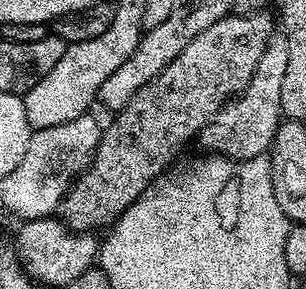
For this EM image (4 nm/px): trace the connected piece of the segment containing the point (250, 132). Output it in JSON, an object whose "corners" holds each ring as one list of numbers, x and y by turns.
{"corners":[[271,35,266,49,256,62,256,70,248,86,237,98,231,98,222,105,213,120,202,127,197,143,202,143,207,153,229,156,232,160,251,160,256,156,266,156,279,124,284,117,280,102,280,86,284,86,284,70,288,70,288,46,285,35]]}

